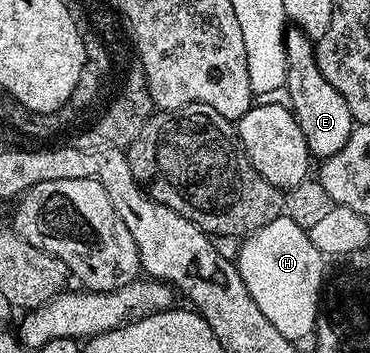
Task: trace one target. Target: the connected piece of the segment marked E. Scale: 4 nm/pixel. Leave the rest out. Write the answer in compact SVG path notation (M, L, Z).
M288 29L283 36L285 44L285 60L287 61L287 84L285 94L291 97L289 109L294 114L301 128L301 136L305 136L307 150L316 159L324 160L334 153L339 153L349 140L353 119L349 104L345 104L345 96L321 76L321 68L315 63L315 42L303 30Z

